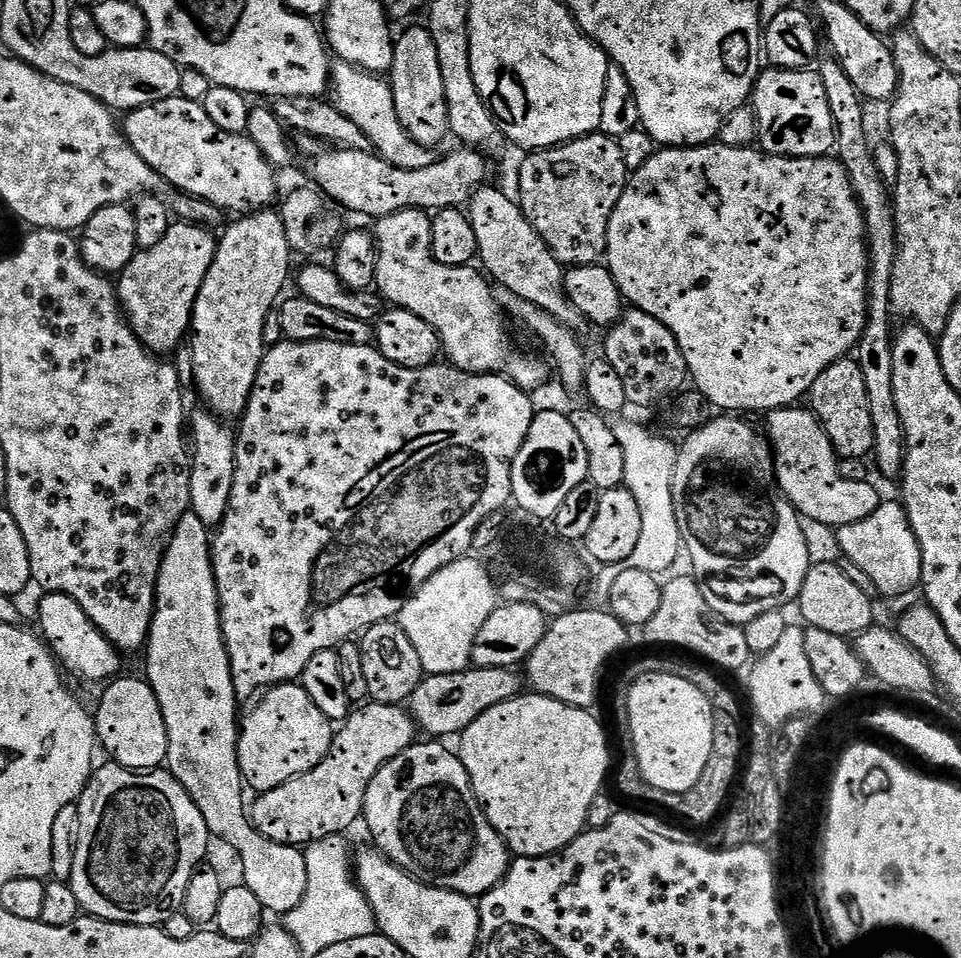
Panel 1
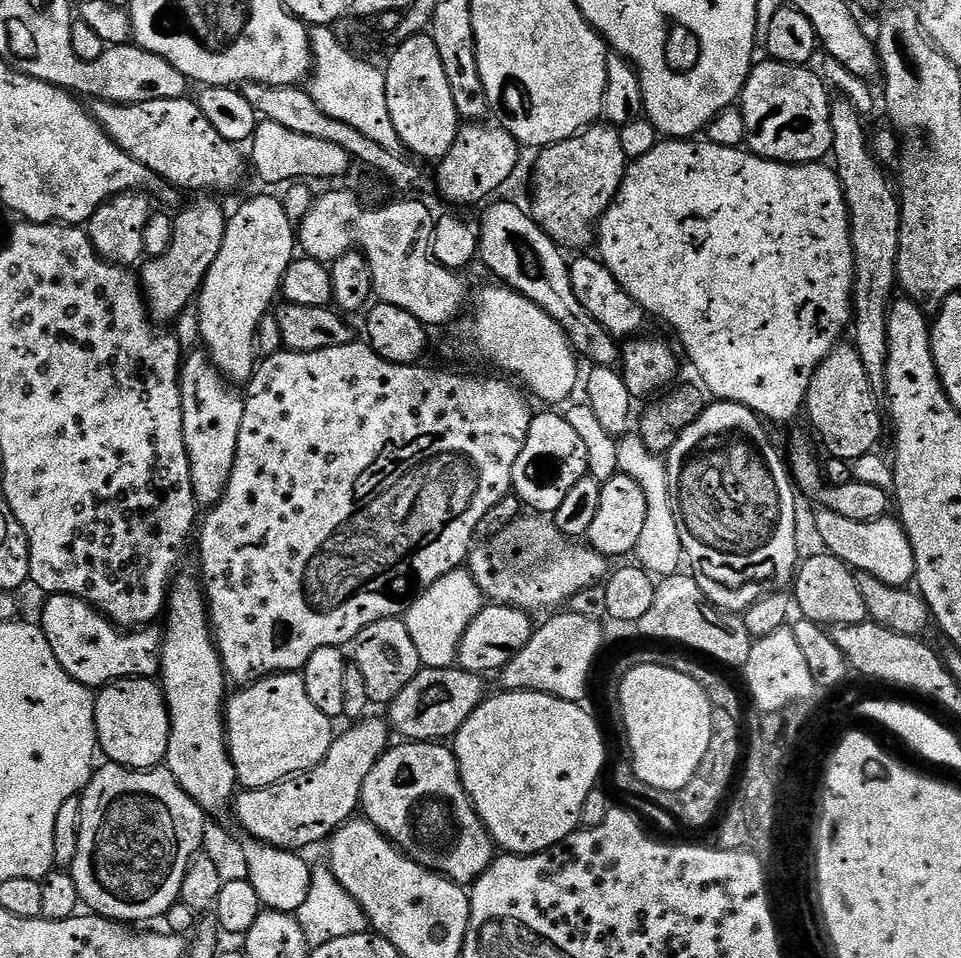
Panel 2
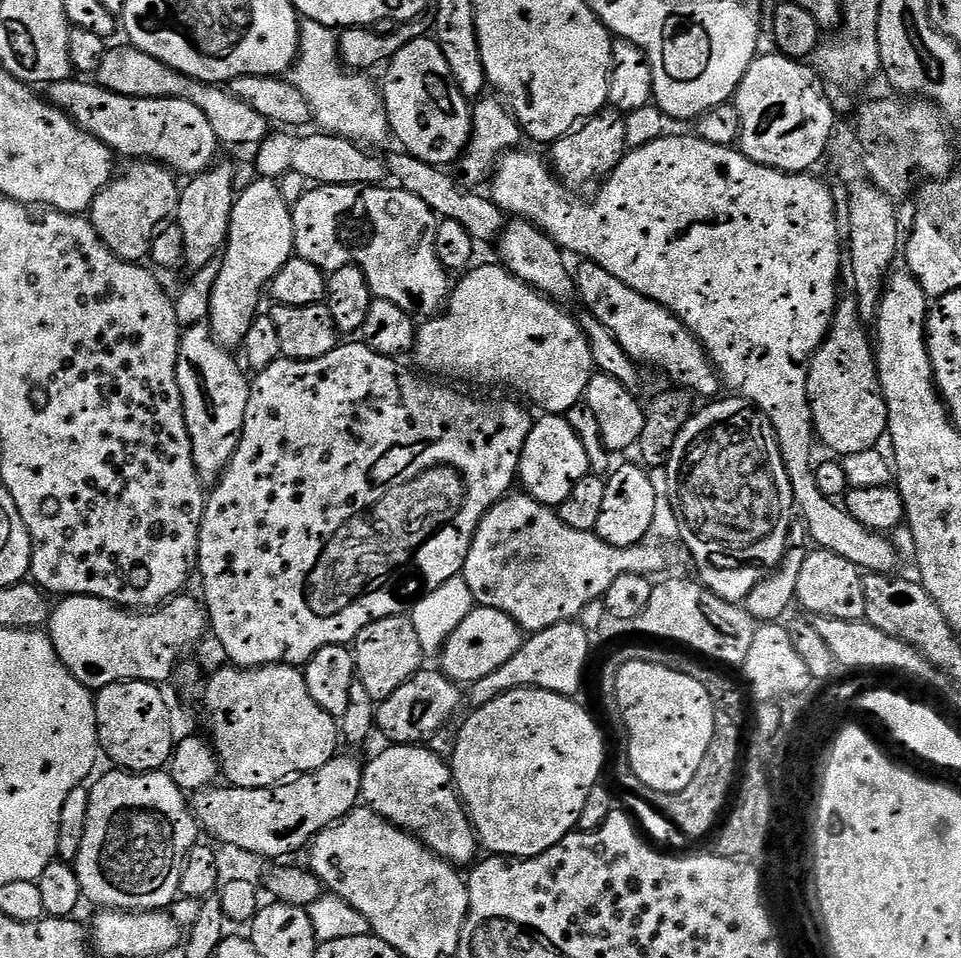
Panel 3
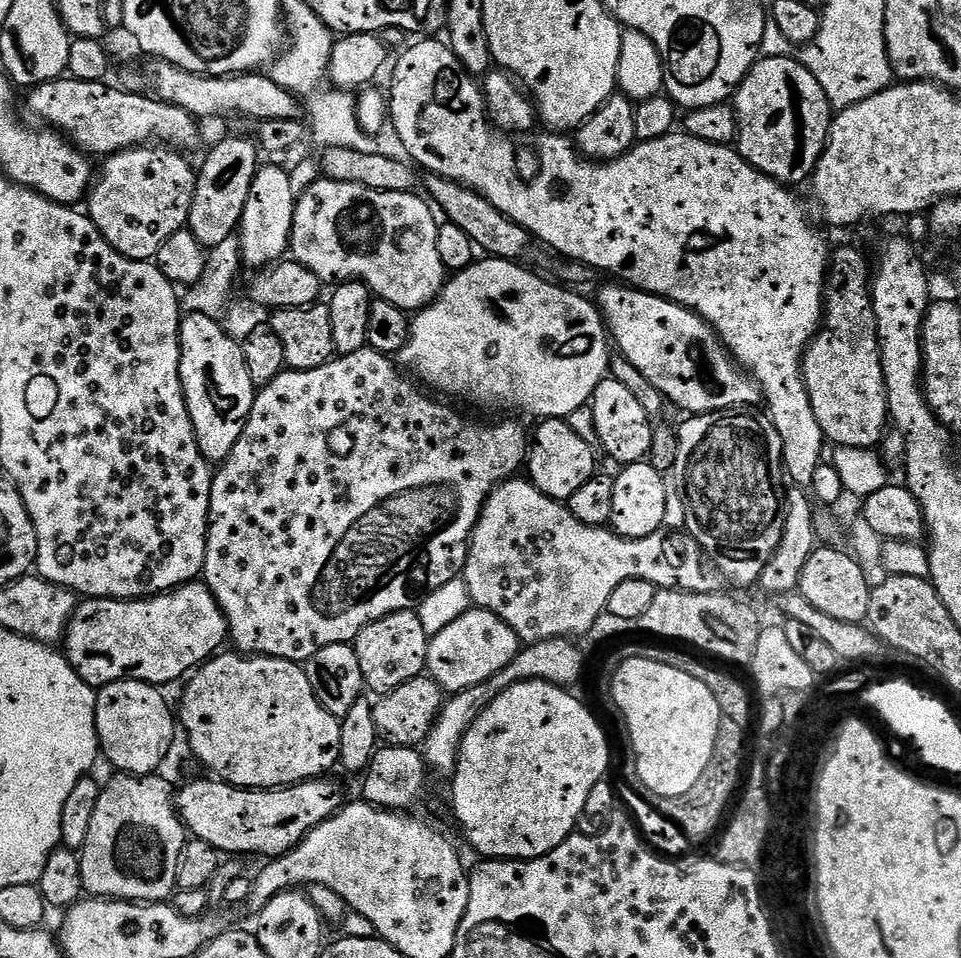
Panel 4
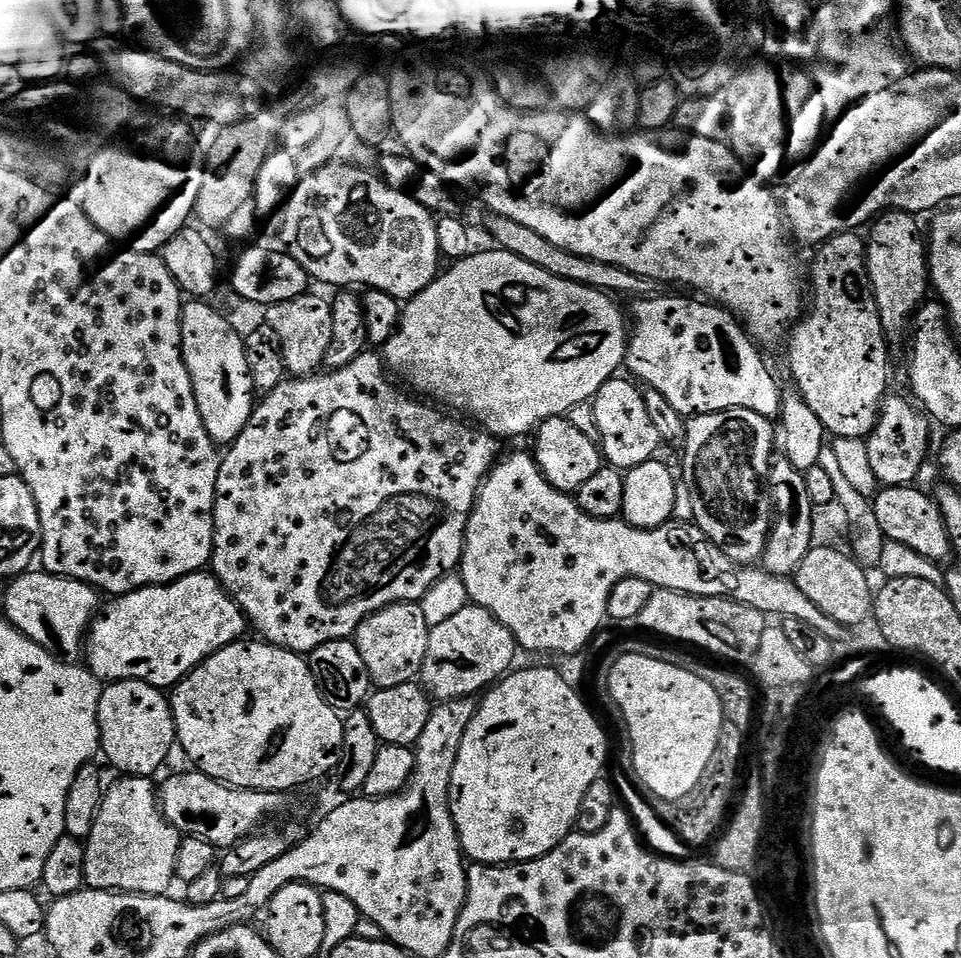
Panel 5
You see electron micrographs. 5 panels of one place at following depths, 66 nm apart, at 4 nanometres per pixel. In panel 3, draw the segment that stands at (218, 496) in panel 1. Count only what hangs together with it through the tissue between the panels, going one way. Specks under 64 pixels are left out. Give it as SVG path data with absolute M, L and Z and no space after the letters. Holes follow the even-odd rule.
M205 323L185 329L181 335L176 381L183 396L184 417L195 468L208 488L223 477L223 472L232 461L245 422L246 406L249 405L251 381L233 356L229 349L217 342L211 327Z

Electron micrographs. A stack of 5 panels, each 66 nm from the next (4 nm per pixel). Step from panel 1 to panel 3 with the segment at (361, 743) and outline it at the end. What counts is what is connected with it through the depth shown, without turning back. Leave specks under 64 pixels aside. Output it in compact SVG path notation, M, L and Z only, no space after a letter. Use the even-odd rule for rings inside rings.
M337 754L326 766L317 772L306 772L283 784L275 784L272 788L233 788L231 786L213 786L193 792L190 796L190 807L196 823L213 836L213 841L230 846L241 847L263 858L265 861L276 860L279 856L288 856L299 848L307 849L316 835L325 832L331 824L338 823L342 817L350 815L353 808L361 803L360 787L364 781L364 770L361 761L352 756Z

